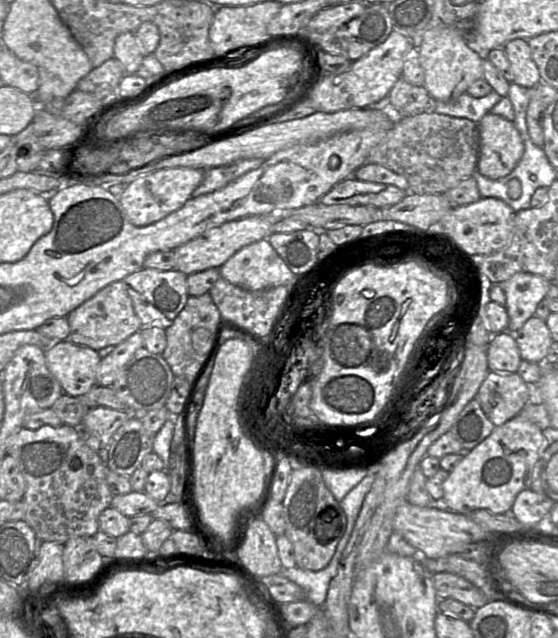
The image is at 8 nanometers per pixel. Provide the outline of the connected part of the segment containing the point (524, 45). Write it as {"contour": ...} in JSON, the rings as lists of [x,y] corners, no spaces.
{"contour":[[[514,39],[502,48],[510,63],[513,83],[528,89],[535,88],[541,82],[541,78],[527,40]]]}

